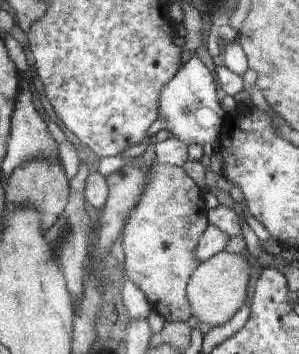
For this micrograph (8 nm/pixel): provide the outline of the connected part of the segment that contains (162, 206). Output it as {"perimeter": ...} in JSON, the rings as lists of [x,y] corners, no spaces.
{"perimeter":[[[154,162],[146,191],[143,192],[135,211],[132,211],[131,218],[127,220],[127,226],[121,232],[125,256],[123,267],[126,275],[140,287],[151,308],[161,314],[166,321],[187,321],[193,314],[187,299],[187,284],[200,264],[195,250],[199,246],[203,232],[207,230],[206,226],[210,224],[204,212],[206,202],[202,198],[202,190],[186,176],[182,167]]]}

